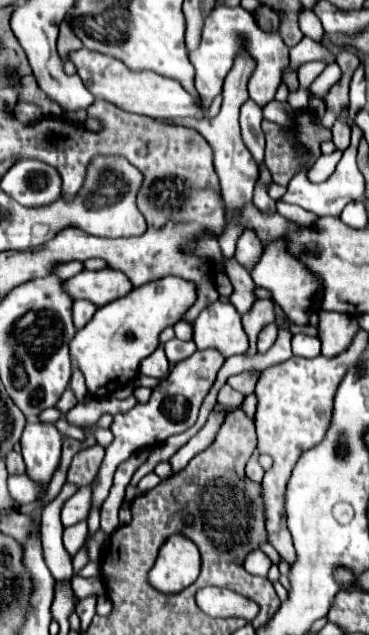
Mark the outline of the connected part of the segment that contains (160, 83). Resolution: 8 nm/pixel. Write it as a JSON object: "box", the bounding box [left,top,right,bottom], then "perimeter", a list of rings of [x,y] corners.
{"box":[68,48,200,119],"perimeter":[[[85,48],[68,53],[68,59],[75,65],[82,83],[86,83],[86,89],[96,99],[114,103],[116,107],[120,107],[124,111],[148,115],[154,119],[200,115],[200,107],[196,105],[192,95],[188,95],[176,79],[162,77],[154,71],[130,71],[122,61],[96,53],[96,51],[86,51]]]}

